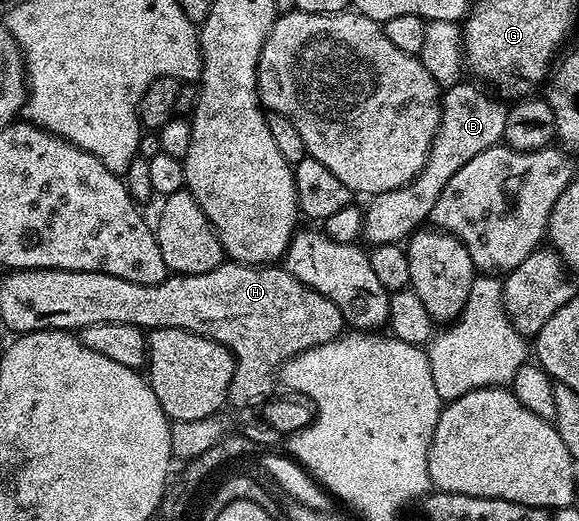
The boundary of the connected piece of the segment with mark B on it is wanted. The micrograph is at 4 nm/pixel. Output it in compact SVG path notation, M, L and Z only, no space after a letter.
M461 79L440 94L439 127L429 148L427 163L419 171L419 175L403 187L376 194L370 200L373 202L364 206L365 218L361 235L366 242L369 240L370 246L404 242L432 218L435 203L439 203L439 195L447 187L447 179L451 179L451 175L455 175L455 171L459 171L463 163L475 159L479 151L487 151L492 145L502 144L509 114L506 102L488 88L469 81Z

